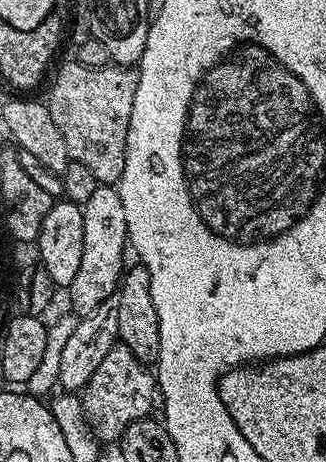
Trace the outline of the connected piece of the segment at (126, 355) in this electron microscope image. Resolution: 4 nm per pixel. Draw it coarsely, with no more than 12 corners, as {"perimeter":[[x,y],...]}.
{"perimeter":[[115,344],[81,394],[99,442],[156,405],[156,377]]}

